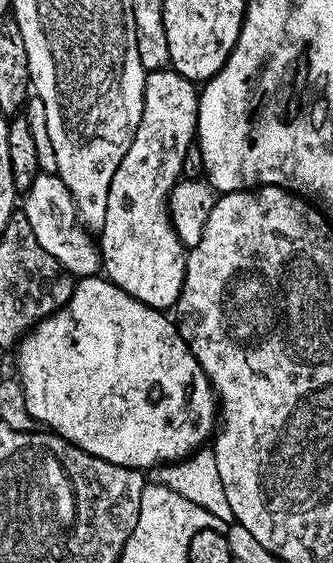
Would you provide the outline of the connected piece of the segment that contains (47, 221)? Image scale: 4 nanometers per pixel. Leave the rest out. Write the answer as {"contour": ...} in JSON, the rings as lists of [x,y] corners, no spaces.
{"contour":[[[38,172],[37,178],[23,197],[23,212],[31,223],[31,231],[35,231],[35,239],[39,239],[39,247],[47,251],[47,255],[55,255],[61,266],[74,278],[92,277],[101,265],[101,254],[96,240],[89,238],[89,233],[77,222],[77,209],[69,189],[61,178],[52,173]]]}

